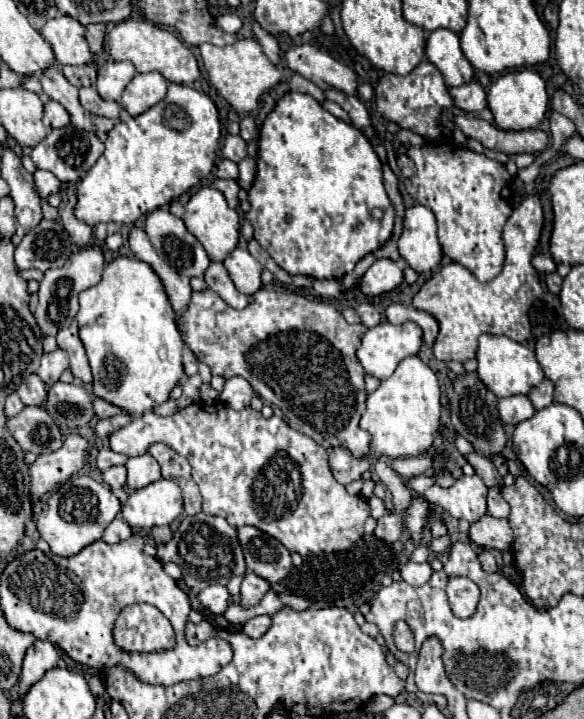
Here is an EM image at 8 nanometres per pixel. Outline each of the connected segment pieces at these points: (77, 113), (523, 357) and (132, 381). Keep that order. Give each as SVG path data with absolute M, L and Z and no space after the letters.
M52 63L52 67L48 67L38 79L40 79L40 83L42 83L44 93L46 93L50 99L54 99L54 101L58 101L60 105L66 107L66 111L68 111L70 117L72 117L72 125L74 125L74 127L86 129L86 131L94 131L90 117L86 115L86 111L82 109L82 105L80 105L80 101L78 101L78 89L72 87L72 85L64 79L58 63Z
M484 333L478 339L478 351L476 351L478 379L496 395L496 397L510 397L510 395L528 395L532 387L540 385L544 379L544 371L540 363L536 361L536 355L532 349L524 347L518 341L512 341L504 335L490 335Z
M118 257L104 267L102 281L80 293L80 311L76 315L80 327L80 339L86 347L90 369L94 375L92 393L126 413L142 415L168 401L170 391L178 385L182 367L184 341L176 327L176 313L168 301L162 281L144 263L134 257Z

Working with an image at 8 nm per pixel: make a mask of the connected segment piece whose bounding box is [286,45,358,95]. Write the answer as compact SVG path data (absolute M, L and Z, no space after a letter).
M300 45L292 47L286 53L286 63L292 71L300 73L302 77L314 81L320 89L338 89L346 95L354 95L358 81L350 67L336 61L328 53L322 53L314 45Z

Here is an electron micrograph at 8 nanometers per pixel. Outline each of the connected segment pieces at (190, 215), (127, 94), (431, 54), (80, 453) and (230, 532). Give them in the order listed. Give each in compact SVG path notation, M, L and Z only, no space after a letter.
M202 187L198 193L190 197L186 203L186 213L184 213L184 223L188 231L204 245L210 261L224 261L226 255L238 245L240 237L240 215L228 207L224 195L212 187Z
M156 71L144 73L144 75L138 73L124 89L122 107L132 117L138 117L140 113L144 113L146 109L150 109L152 105L164 99L166 87L168 87L168 81L160 73Z
M436 29L426 41L426 57L438 67L448 87L472 81L474 67L460 49L460 37L450 29Z
M80 435L64 437L64 443L58 451L48 455L38 455L30 465L30 495L32 501L38 501L44 493L52 491L54 485L76 475L86 461L88 441Z
M202 511L196 515L182 517L178 531L174 533L174 537L168 543L158 547L156 557L162 563L168 563L168 561L176 563L182 569L184 583L194 591L200 591L214 583L226 585L232 577L244 575L244 571L246 571L244 553L242 553L236 529L232 525L228 525L226 519L206 515Z

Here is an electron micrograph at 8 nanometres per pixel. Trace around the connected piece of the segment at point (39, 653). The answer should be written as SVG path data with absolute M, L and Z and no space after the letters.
M36 639L34 645L26 651L22 675L20 675L20 699L26 695L26 691L48 671L54 669L58 663L58 647L50 641Z

